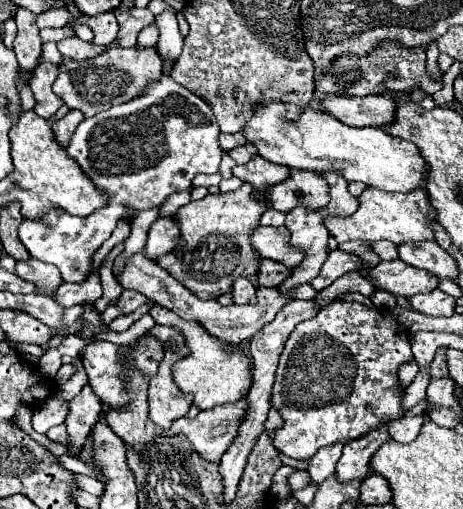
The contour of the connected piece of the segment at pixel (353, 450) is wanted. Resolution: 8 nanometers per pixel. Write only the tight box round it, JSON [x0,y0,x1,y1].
[335,429,389,483]

